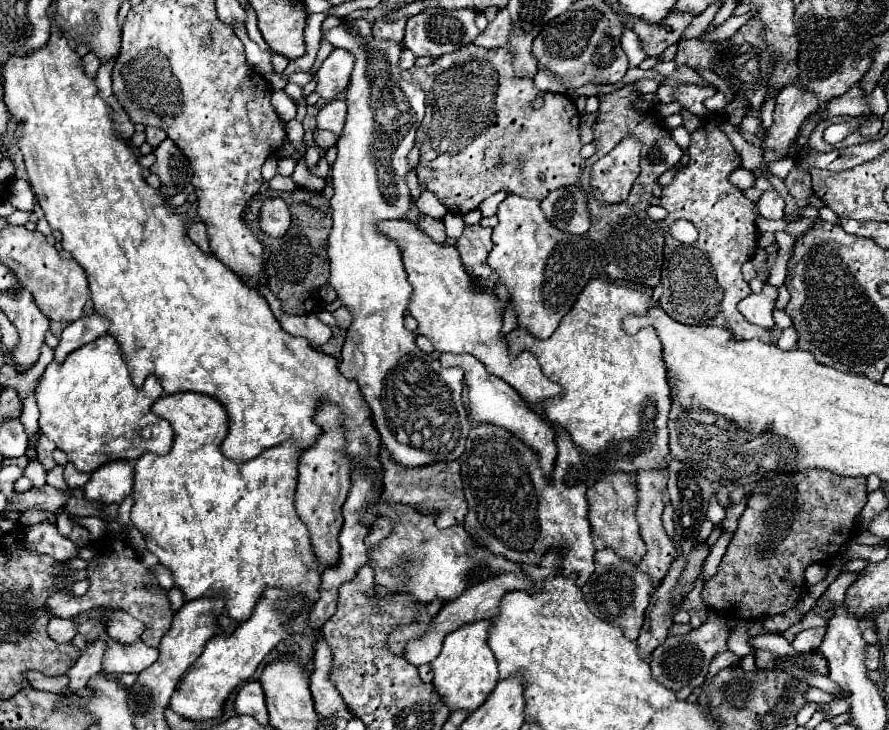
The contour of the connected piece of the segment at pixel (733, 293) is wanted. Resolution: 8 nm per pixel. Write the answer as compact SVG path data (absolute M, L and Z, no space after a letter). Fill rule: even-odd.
M702 119L702 127L690 133L688 167L678 171L672 183L662 187L660 205L668 211L668 215L660 221L664 233L664 295L660 299L660 307L672 319L686 325L722 325L730 329L738 341L760 339L764 343L772 343L770 331L748 323L736 309L740 299L750 295L750 287L742 279L740 267L754 257L758 229L754 223L754 203L728 181L730 173L740 167L742 159L720 129L720 121L722 119ZM678 219L686 219L696 225L698 239L694 243L684 245L672 239L668 229Z

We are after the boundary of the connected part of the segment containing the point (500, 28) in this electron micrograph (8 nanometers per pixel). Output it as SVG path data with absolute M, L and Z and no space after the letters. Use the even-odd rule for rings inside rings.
M502 11L502 21L494 21L494 23L488 23L486 31L480 33L476 37L476 45L480 47L486 47L486 49L492 49L492 47L504 47L508 43L508 33L510 33L510 15L508 11Z

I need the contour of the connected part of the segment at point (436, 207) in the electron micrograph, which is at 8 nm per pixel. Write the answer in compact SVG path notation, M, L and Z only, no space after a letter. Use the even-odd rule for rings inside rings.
M423 191L416 205L422 214L435 219L442 219L448 210L440 203L438 198L430 191Z

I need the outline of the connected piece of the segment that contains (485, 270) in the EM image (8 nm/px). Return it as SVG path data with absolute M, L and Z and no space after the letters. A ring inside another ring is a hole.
M466 225L462 235L456 239L456 249L460 253L460 261L464 269L468 269L470 277L480 279L480 289L496 289L498 277L488 267L486 257L492 251L492 229L482 225Z

